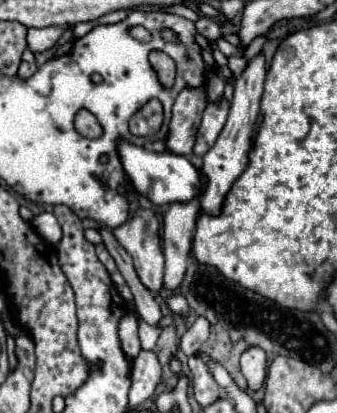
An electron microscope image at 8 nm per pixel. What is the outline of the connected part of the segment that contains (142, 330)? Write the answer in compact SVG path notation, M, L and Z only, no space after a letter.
M143 319L139 321L139 339L141 339L141 347L143 349L151 349L151 341L155 341L159 337L159 327L151 327L147 325Z

